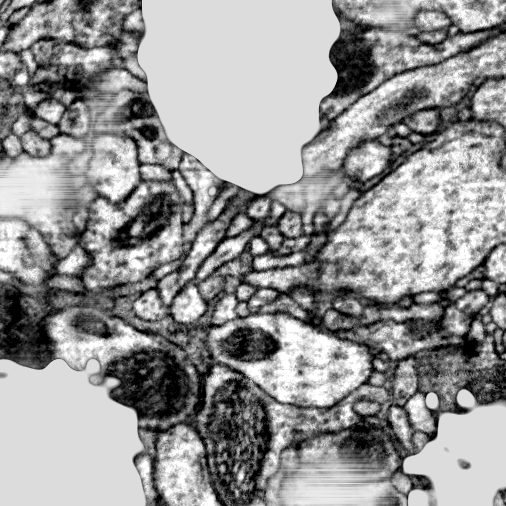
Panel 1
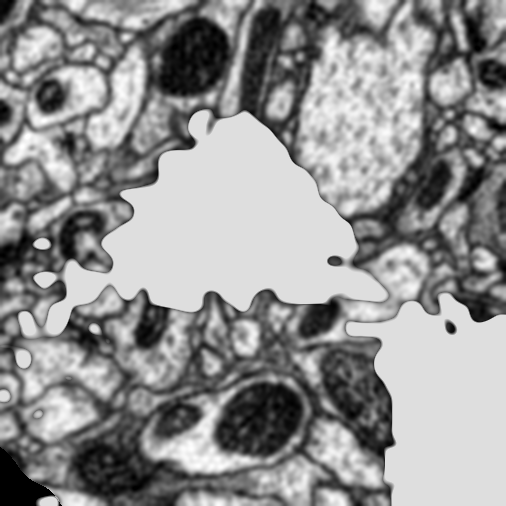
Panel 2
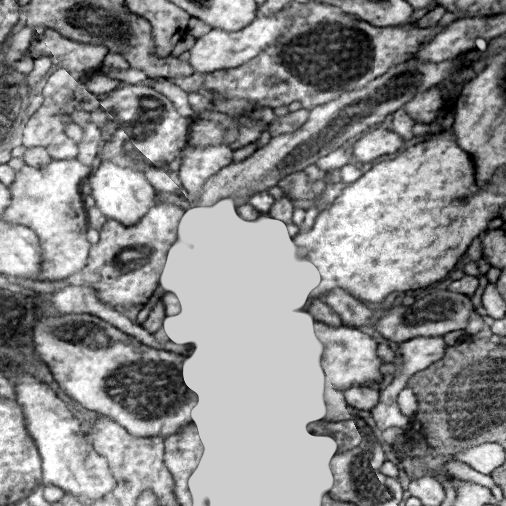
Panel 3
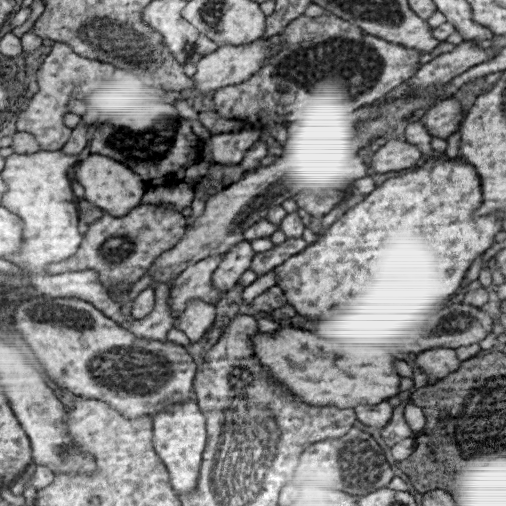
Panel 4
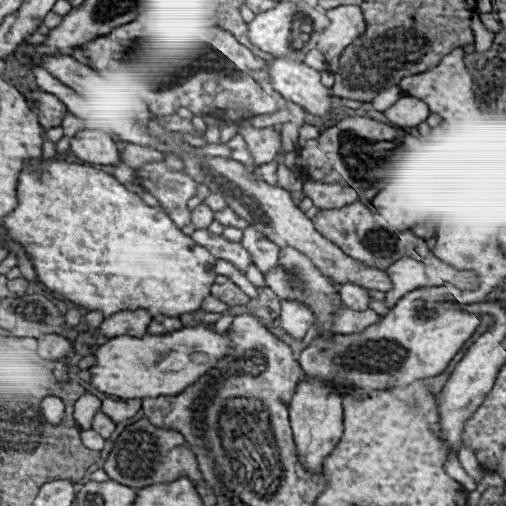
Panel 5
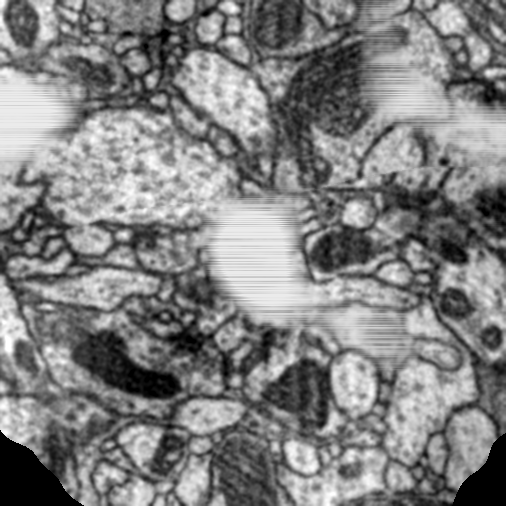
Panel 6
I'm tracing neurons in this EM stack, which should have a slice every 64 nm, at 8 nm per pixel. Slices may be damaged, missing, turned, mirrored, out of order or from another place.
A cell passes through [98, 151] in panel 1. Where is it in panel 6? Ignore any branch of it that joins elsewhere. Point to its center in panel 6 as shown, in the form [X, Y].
[354, 383]

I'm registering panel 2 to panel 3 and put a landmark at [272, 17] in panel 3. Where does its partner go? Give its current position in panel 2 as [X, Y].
[123, 71]

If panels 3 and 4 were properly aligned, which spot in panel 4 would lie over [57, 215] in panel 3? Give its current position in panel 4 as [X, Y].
[47, 201]

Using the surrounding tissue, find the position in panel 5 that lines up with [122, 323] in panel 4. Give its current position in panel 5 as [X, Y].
[373, 313]

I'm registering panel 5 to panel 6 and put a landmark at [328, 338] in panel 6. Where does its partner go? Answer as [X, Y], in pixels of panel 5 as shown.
[341, 206]

